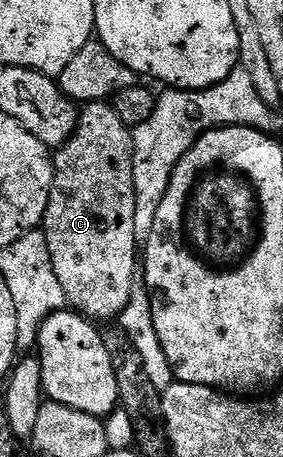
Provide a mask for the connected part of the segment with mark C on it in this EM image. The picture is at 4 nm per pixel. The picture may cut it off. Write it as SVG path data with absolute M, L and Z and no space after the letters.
M92 102L88 108L79 113L76 121L76 129L72 137L65 142L63 148L59 149L54 156L54 178L52 179L52 189L50 198L46 206L42 231L46 238L46 246L50 246L50 262L54 262L54 274L58 274L58 283L62 286L62 294L66 294L68 304L81 316L92 322L100 320L115 321L126 310L126 302L130 300L132 283L138 274L138 241L135 236L135 222L138 217L135 214L135 186L136 173L132 165L132 132L118 118L118 114L112 109L111 103Z

